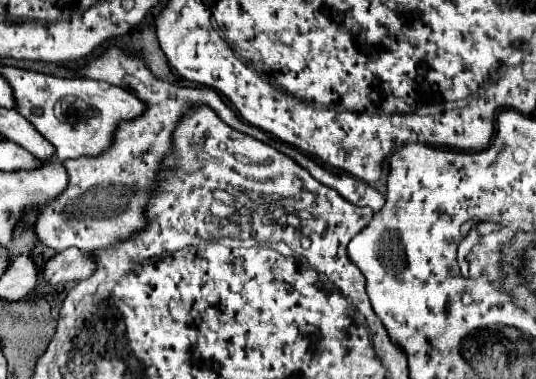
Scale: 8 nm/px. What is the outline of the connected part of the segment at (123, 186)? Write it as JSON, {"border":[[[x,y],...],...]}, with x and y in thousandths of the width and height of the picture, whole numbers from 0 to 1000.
{"border":[[[203,124],[181,161],[170,161],[170,166],[174,166],[170,172],[174,187],[162,193],[162,203],[192,208],[200,219],[244,235],[263,266],[271,266],[274,293],[263,309],[256,309],[252,319],[229,319],[222,330],[222,340],[215,351],[215,377],[196,409],[147,414],[147,420],[121,425],[121,446],[129,451],[129,488],[99,536],[91,536],[88,546],[76,551],[73,578],[65,588],[65,615],[76,631],[76,641],[84,641],[88,652],[95,652],[103,662],[121,662],[129,652],[147,652],[155,662],[162,662],[162,657],[177,662],[177,657],[229,641],[229,636],[244,631],[252,615],[271,604],[274,541],[282,530],[282,504],[289,499],[289,488],[297,478],[300,435],[326,398],[323,346],[326,346],[330,325],[338,319],[338,309],[345,309],[349,293],[371,282],[371,277],[394,282],[409,303],[409,314],[420,319],[427,335],[435,335],[465,361],[476,361],[476,367],[513,388],[517,398],[539,409],[562,441],[580,451],[580,462],[591,478],[625,499],[651,536],[659,536],[666,546],[692,546],[700,562],[718,536],[718,520],[703,499],[688,493],[685,483],[677,483],[662,467],[651,467],[651,462],[625,462],[614,446],[606,446],[603,435],[588,430],[588,420],[573,414],[569,404],[558,404],[558,393],[450,319],[435,298],[435,288],[427,277],[420,277],[420,266],[409,256],[409,245],[390,230],[330,230],[330,224],[308,219],[308,214],[293,208],[263,156],[256,156],[233,135],[222,135],[215,124]]]}

